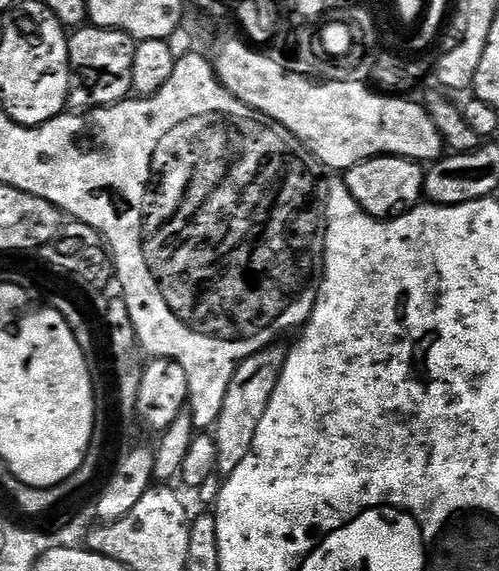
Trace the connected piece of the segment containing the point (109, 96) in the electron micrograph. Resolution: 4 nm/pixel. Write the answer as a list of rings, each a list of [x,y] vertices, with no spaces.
[[[94,24],[77,28],[68,39],[68,105],[76,111],[106,109],[109,105],[117,105],[119,101],[126,101],[133,96],[135,50],[134,38],[117,29],[100,29]]]

